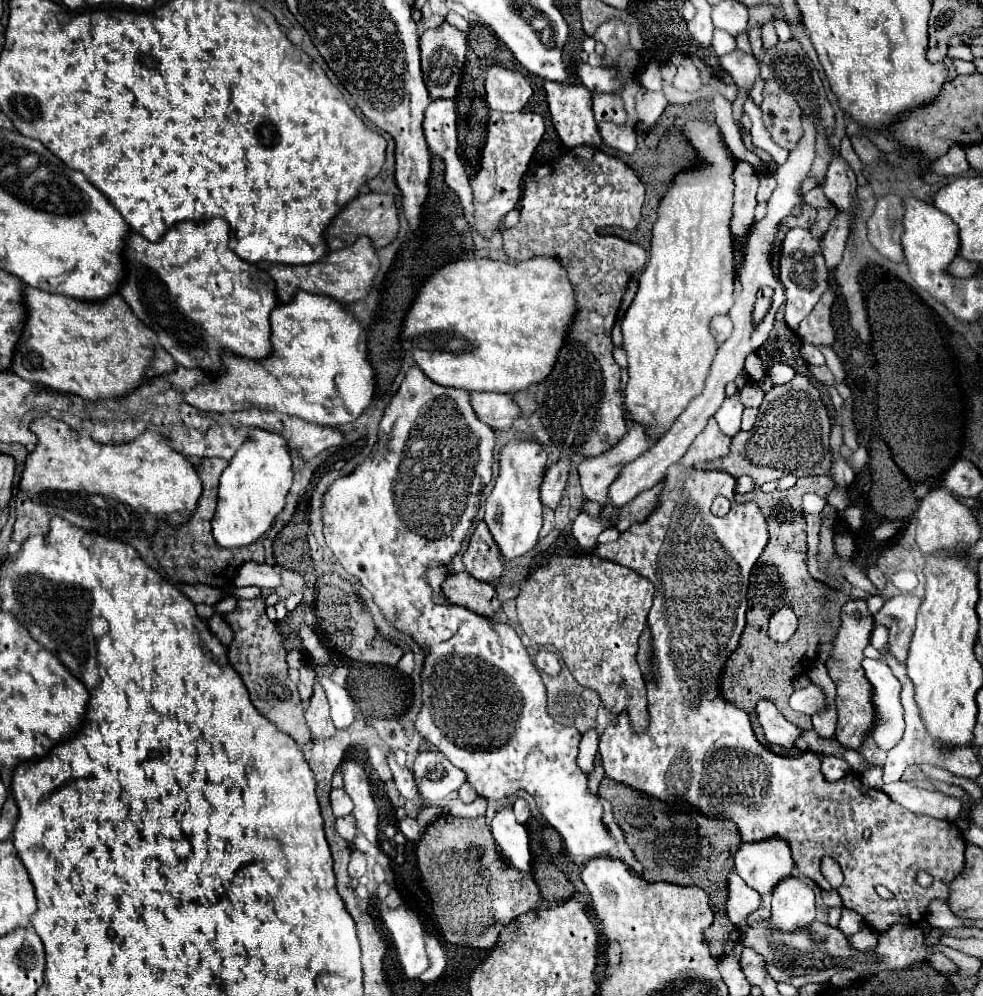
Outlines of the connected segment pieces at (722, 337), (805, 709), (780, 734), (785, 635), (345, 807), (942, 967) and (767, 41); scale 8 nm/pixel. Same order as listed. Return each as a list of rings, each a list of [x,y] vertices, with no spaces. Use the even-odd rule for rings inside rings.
[[[727,314],[711,318],[711,334],[715,336],[717,344],[723,344],[731,336],[731,332],[733,332],[733,322]]]
[[[811,682],[799,690],[795,690],[789,698],[789,706],[795,710],[795,712],[801,712],[801,714],[807,714],[807,716],[813,716],[813,714],[819,714],[819,712],[825,712],[829,708],[829,702],[827,702],[827,694],[825,690]]]
[[[761,698],[755,706],[755,712],[761,728],[765,730],[765,738],[769,744],[793,748],[793,740],[801,734],[801,730],[791,722],[787,722],[773,702],[769,702],[767,698]]]
[[[779,608],[771,618],[769,618],[769,636],[775,642],[789,642],[789,638],[797,630],[797,616],[791,608]]]
[[[343,788],[339,790],[331,790],[331,808],[335,816],[347,816],[353,810],[353,802],[349,800],[347,792]]]
[[[933,954],[933,958],[929,958],[929,964],[931,964],[937,972],[941,972],[941,974],[959,972],[957,964],[953,964],[949,958],[945,958],[945,956],[941,956],[941,954]]]
[[[771,22],[761,24],[761,38],[763,38],[763,48],[771,48],[777,44],[777,34]]]

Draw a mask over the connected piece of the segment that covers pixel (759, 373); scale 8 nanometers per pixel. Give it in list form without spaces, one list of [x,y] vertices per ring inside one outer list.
[[[757,354],[749,356],[745,370],[747,370],[747,374],[751,376],[751,380],[761,380],[761,378],[763,378],[763,366],[761,366],[761,360],[759,360]]]

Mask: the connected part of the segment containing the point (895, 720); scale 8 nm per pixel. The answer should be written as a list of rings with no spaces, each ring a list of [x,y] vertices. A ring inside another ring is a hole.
[[[879,658],[863,660],[863,670],[869,682],[873,684],[875,704],[877,704],[877,728],[869,734],[881,748],[893,748],[899,744],[905,722],[903,722],[903,708],[899,702],[901,682],[893,676],[891,668]]]

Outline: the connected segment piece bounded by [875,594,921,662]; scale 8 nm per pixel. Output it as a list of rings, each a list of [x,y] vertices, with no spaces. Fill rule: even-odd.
[[[901,594],[889,598],[883,608],[875,614],[877,624],[885,624],[889,628],[889,646],[897,660],[905,662],[909,652],[909,642],[915,632],[915,614],[921,606],[921,598],[913,594]]]

